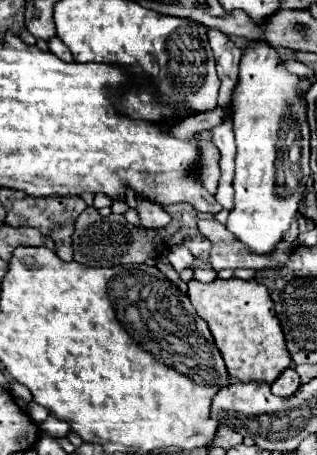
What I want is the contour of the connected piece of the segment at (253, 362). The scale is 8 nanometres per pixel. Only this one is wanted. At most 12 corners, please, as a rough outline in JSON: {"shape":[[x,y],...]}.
{"shape":[[238,278],[188,296],[232,380],[272,384],[290,366],[264,284]]}

